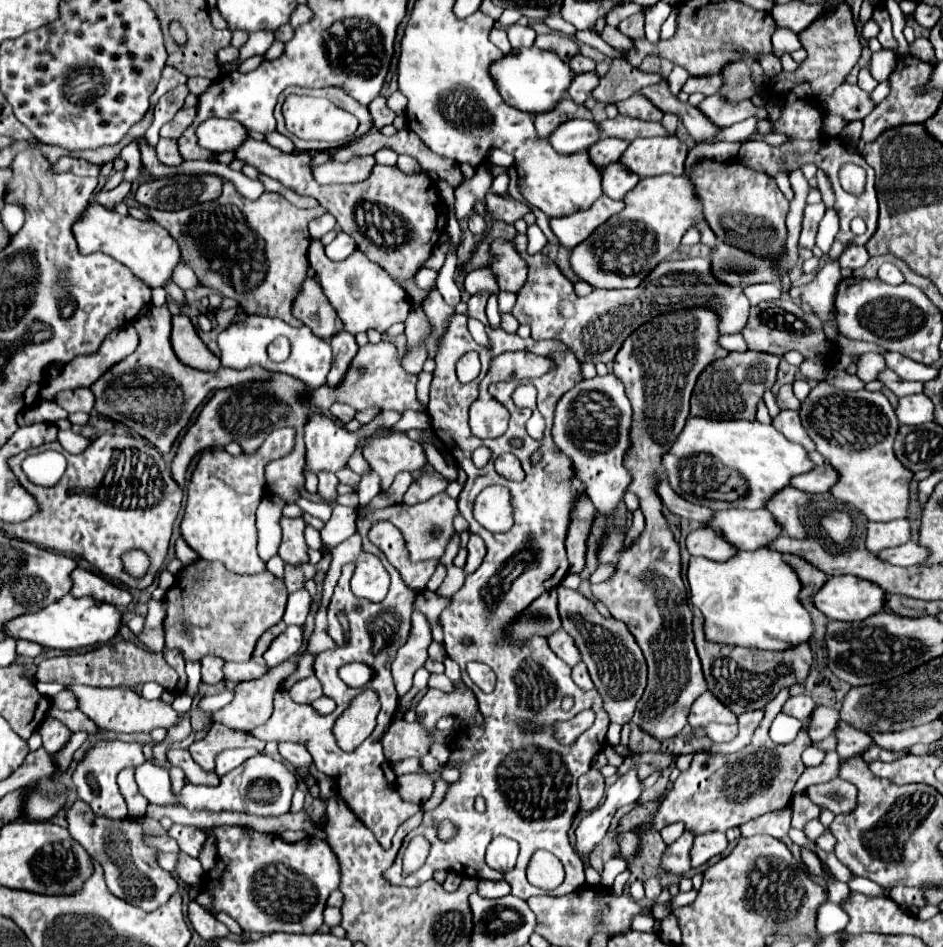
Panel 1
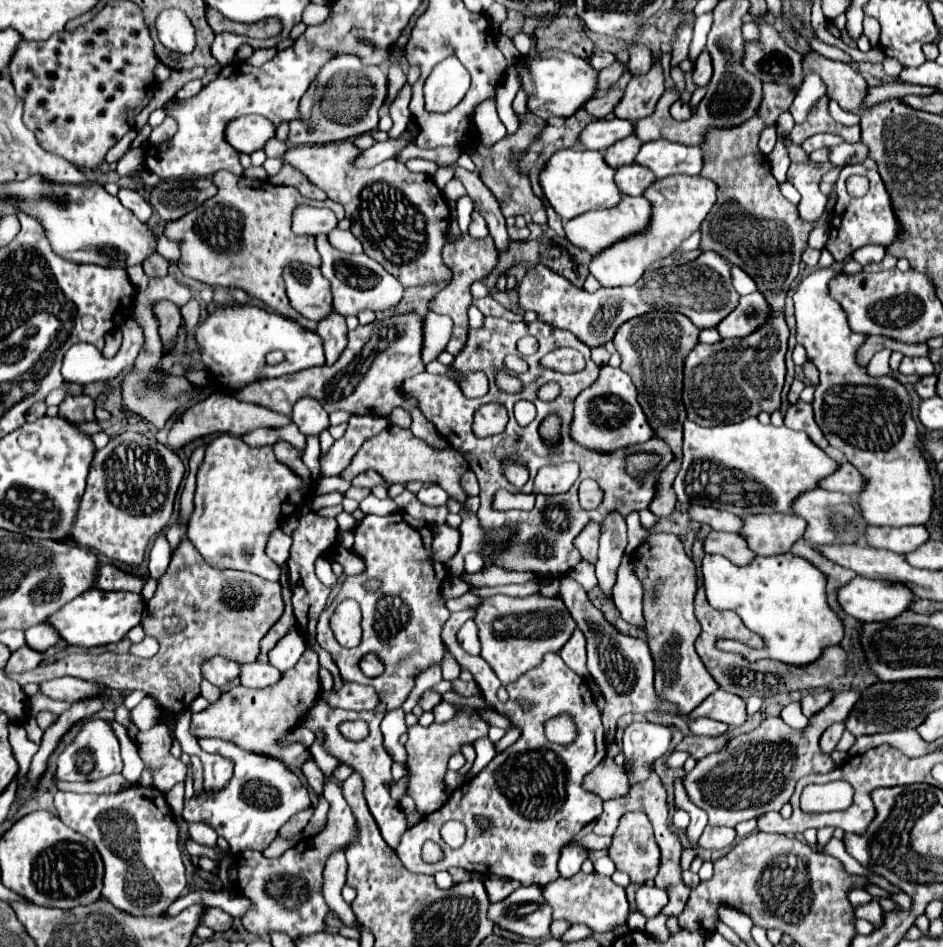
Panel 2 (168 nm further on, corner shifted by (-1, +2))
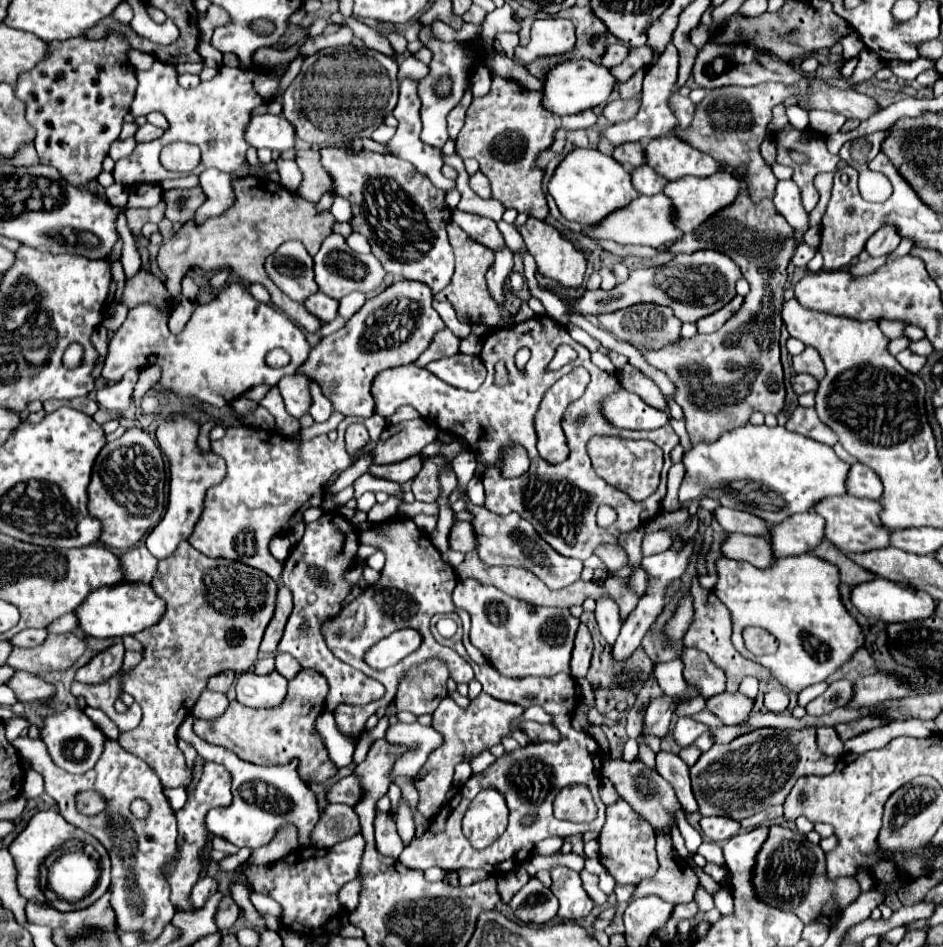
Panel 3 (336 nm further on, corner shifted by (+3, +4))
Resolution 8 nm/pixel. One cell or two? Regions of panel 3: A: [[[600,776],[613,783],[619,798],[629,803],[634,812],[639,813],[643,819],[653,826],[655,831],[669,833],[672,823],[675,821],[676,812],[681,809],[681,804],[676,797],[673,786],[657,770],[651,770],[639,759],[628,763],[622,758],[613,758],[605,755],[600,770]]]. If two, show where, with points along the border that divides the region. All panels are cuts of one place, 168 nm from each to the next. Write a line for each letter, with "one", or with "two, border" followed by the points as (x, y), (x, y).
A: one

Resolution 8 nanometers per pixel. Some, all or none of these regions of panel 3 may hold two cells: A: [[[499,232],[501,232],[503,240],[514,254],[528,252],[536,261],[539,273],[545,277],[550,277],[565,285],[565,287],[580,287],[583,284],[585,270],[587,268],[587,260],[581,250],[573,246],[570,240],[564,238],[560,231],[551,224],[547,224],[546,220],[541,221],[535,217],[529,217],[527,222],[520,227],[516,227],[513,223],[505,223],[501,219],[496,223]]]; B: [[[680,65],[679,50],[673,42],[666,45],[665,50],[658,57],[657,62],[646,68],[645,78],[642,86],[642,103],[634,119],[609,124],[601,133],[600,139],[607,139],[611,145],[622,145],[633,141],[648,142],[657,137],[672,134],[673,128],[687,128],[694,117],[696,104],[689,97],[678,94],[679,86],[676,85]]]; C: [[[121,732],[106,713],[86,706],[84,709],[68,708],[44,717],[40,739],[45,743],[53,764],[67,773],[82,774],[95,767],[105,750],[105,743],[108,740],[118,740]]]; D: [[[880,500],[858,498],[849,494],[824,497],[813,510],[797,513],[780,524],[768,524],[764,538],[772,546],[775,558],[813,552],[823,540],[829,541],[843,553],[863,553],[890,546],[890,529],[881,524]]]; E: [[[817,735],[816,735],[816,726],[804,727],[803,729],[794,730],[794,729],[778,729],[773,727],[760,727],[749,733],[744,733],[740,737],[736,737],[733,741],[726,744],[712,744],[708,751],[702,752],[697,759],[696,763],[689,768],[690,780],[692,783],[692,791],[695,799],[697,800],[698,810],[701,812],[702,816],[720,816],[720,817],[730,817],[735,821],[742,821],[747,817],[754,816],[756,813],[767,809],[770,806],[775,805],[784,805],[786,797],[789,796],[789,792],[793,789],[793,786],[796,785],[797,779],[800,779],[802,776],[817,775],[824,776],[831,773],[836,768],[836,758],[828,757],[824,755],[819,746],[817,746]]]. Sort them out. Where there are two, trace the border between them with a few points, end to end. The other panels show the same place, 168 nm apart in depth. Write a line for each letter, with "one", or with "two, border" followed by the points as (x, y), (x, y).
A: two, border (516, 227), (522, 239), (528, 251)
B: two, border (677, 92), (675, 91), (669, 97), (668, 105), (678, 125)
C: two, border (83, 709), (95, 724), (108, 739)
D: two, border (813, 509), (824, 521), (824, 539)
E: one

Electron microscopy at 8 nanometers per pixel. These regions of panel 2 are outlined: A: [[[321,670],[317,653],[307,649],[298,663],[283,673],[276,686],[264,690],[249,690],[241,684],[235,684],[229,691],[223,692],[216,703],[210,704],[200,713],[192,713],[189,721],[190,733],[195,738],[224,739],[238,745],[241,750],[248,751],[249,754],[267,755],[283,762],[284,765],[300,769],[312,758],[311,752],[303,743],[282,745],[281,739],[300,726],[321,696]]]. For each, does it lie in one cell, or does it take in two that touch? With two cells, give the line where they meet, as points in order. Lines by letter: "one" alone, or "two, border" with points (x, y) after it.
A: one

